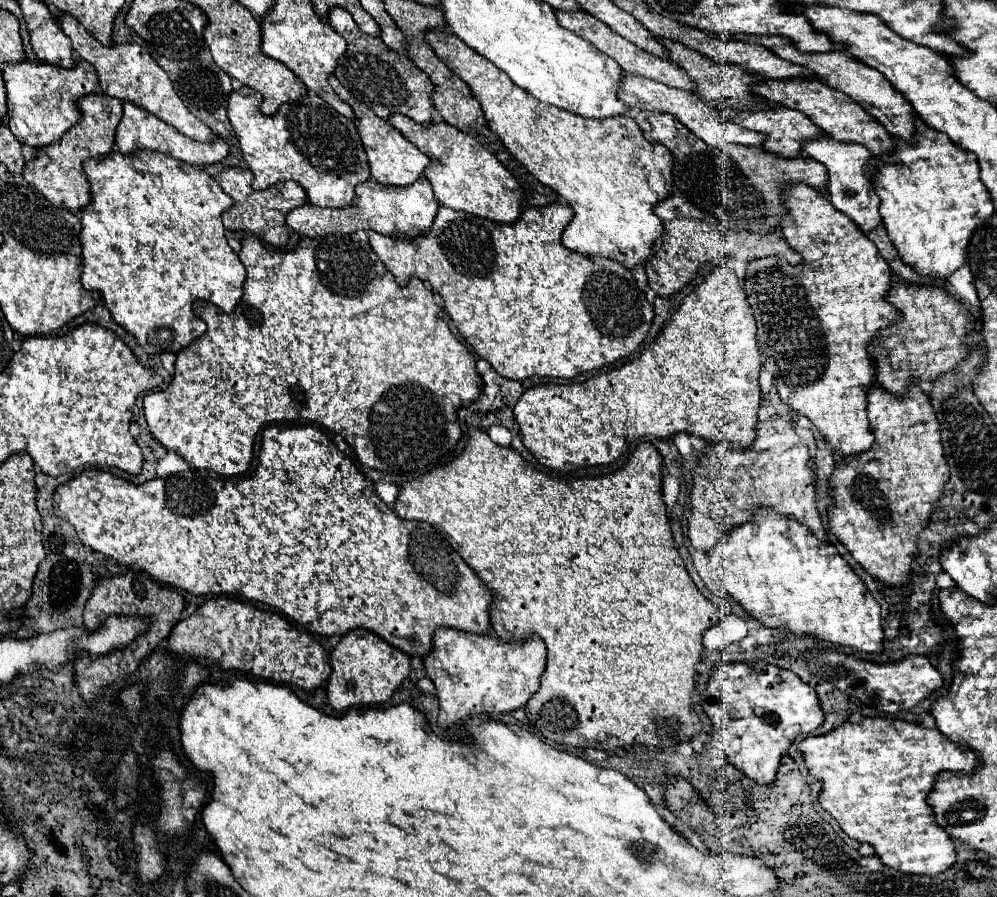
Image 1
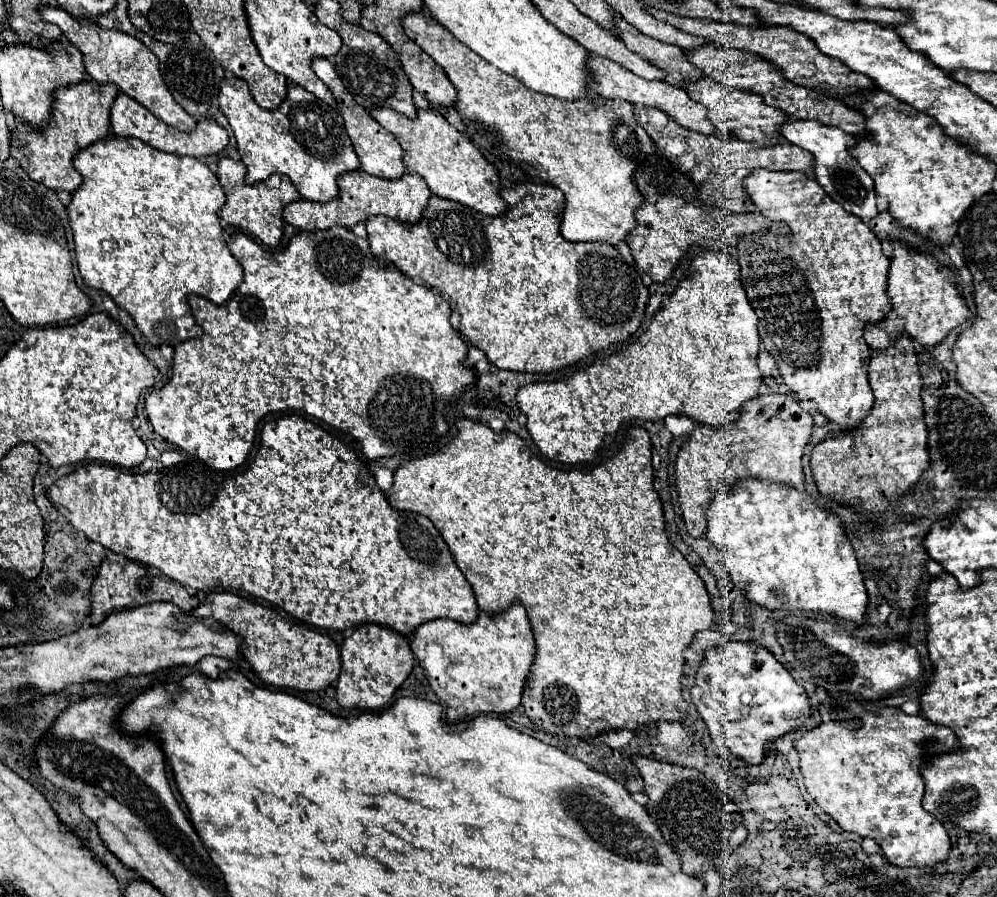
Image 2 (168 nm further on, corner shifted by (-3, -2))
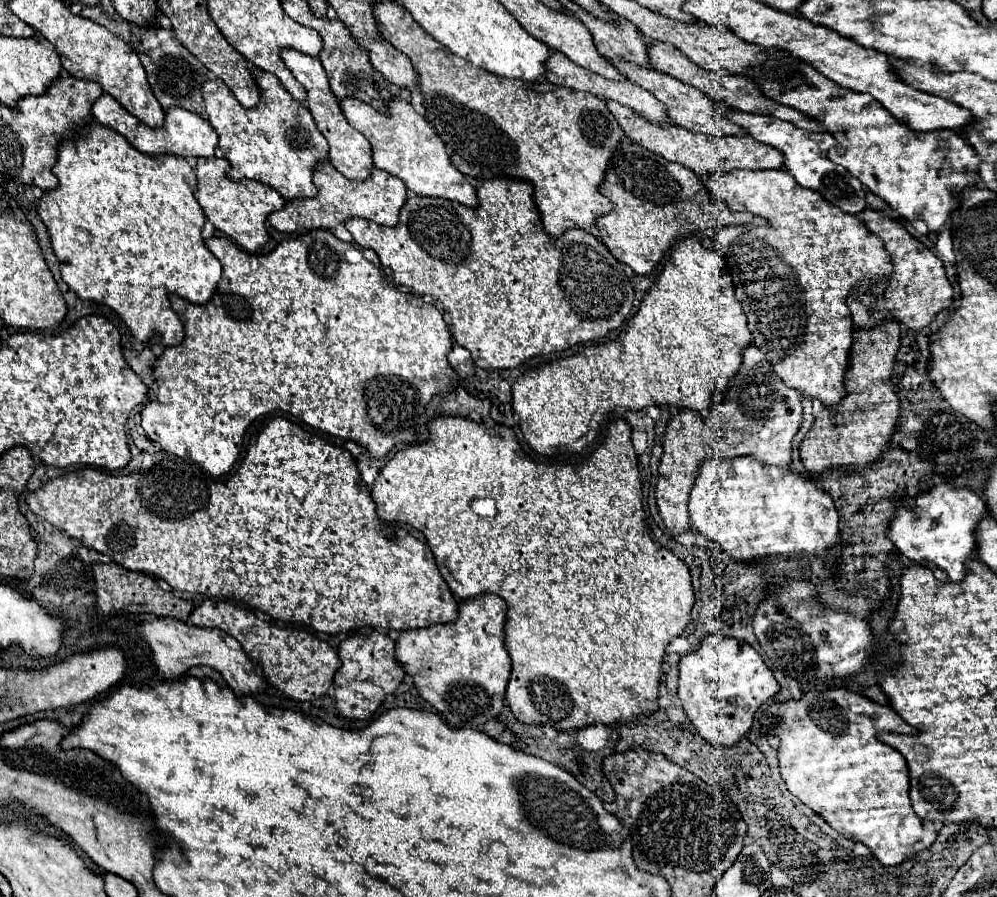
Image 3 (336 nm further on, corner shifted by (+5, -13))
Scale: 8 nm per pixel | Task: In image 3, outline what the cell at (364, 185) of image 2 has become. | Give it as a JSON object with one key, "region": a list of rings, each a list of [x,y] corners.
{"region":[[[329,161],[317,163],[313,169],[313,183],[317,187],[317,195],[311,199],[295,199],[287,201],[283,209],[271,213],[267,221],[283,233],[295,233],[299,229],[335,229],[337,223],[345,223],[349,217],[363,217],[375,221],[385,227],[393,227],[399,221],[401,205],[407,201],[407,187],[401,179],[373,169],[373,173],[365,181],[351,181],[343,177]]]}

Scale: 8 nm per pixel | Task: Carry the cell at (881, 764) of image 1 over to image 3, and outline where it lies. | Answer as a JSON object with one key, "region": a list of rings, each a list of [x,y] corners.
{"region":[[[831,687],[825,691],[807,691],[801,699],[791,701],[771,701],[757,711],[755,717],[771,737],[779,739],[777,759],[779,773],[787,785],[787,789],[809,809],[821,815],[835,831],[843,833],[855,843],[867,845],[873,855],[885,865],[899,865],[915,853],[927,849],[935,839],[937,831],[931,823],[921,821],[909,801],[909,773],[907,761],[903,755],[881,743],[877,733],[881,731],[897,731],[897,733],[913,733],[891,707],[879,705],[861,693],[853,693],[845,687]]]}

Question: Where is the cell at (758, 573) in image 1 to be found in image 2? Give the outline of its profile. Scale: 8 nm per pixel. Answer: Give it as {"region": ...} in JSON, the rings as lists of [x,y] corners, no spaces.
{"region":[[[745,480],[729,490],[721,490],[713,496],[707,510],[707,540],[719,552],[725,552],[725,566],[735,588],[739,588],[749,602],[767,610],[807,610],[823,612],[835,620],[853,622],[861,626],[867,610],[867,590],[863,574],[859,570],[855,552],[841,528],[841,520],[813,504],[809,492],[797,492],[789,486]]]}

